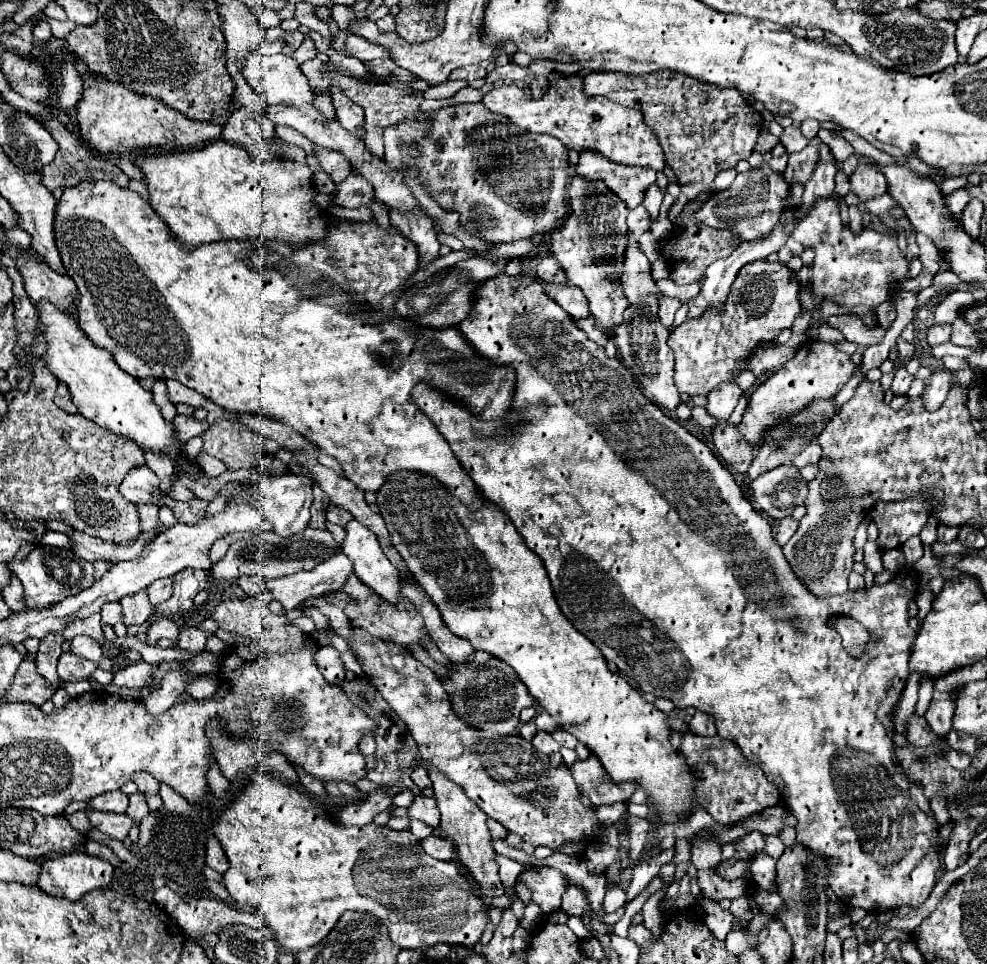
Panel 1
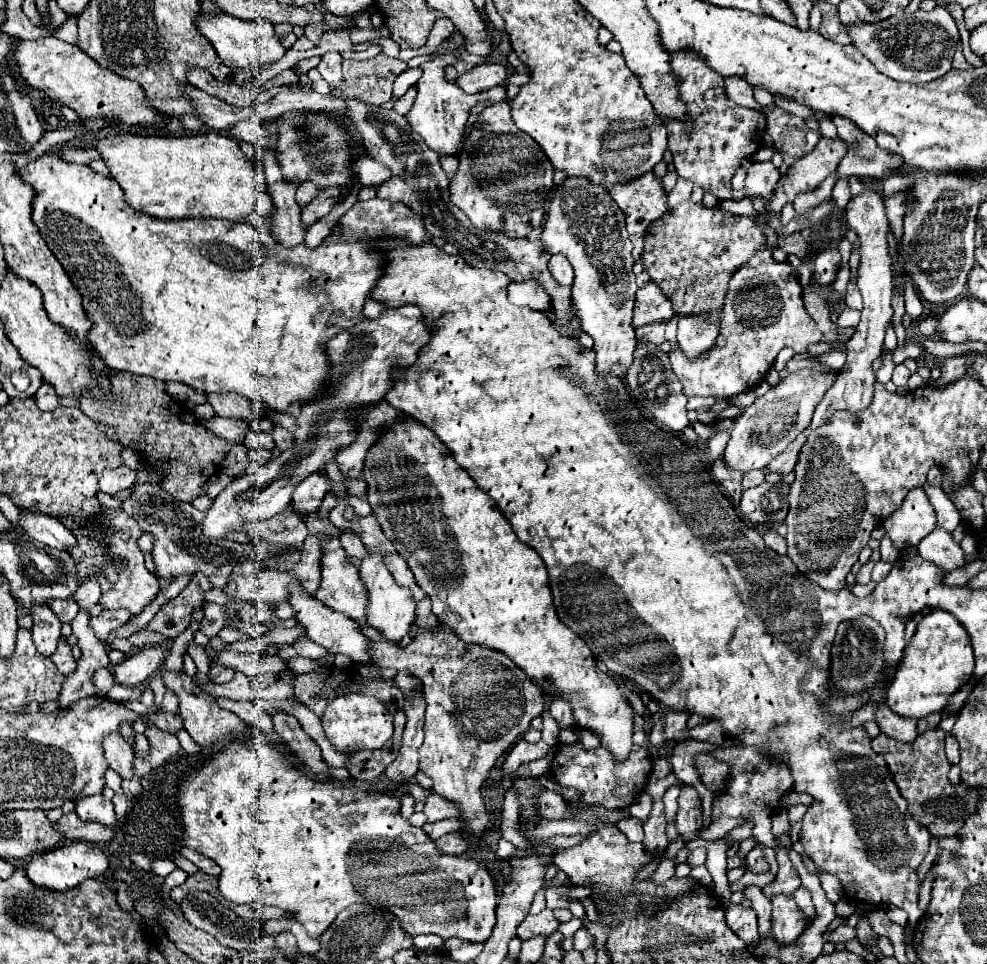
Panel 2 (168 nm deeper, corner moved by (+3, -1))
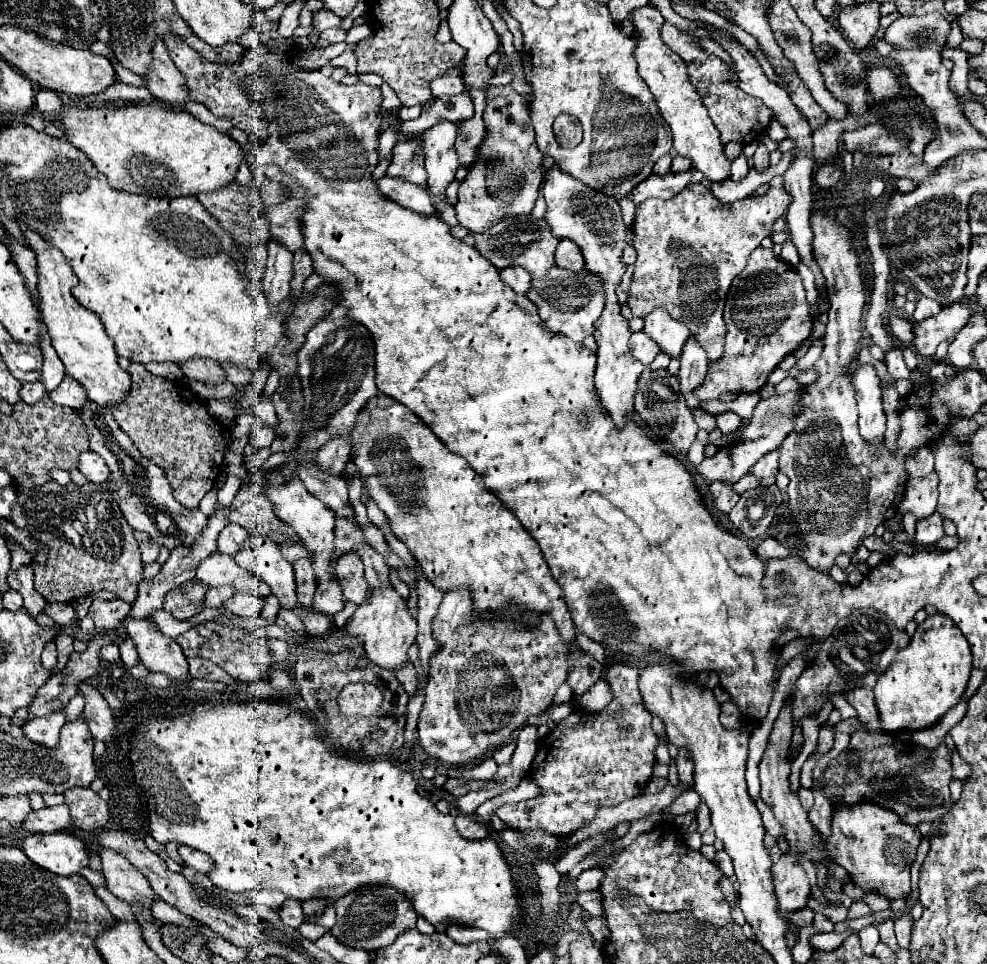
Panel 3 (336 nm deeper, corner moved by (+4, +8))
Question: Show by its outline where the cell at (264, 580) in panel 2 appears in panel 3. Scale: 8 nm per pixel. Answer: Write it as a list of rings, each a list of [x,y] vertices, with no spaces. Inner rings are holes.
[[[214,553],[208,559],[204,559],[198,565],[196,577],[210,587],[228,585],[236,591],[244,591],[250,595],[262,595],[262,597],[266,597],[268,593],[268,587],[264,583],[258,587],[256,575],[252,575],[250,571],[244,571],[244,567],[240,567],[230,555],[222,555],[222,553]]]

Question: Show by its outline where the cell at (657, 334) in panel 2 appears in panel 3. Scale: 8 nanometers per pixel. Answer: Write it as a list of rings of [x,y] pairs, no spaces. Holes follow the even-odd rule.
[[[634,331],[630,337],[630,353],[642,361],[642,363],[652,363],[654,357],[658,355],[660,347],[656,347],[656,343],[652,343],[652,339],[648,339],[648,335],[644,335],[644,331]]]

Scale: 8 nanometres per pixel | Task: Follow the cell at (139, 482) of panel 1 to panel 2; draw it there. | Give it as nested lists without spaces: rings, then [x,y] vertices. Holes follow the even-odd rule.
[[[119,466],[115,470],[105,470],[99,478],[99,490],[107,492],[107,494],[115,494],[121,490],[127,490],[135,484],[137,476],[133,470],[129,470],[127,466]]]

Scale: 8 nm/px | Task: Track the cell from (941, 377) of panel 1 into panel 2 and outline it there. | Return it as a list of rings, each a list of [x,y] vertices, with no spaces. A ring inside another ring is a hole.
[[[969,356],[947,358],[947,360],[941,364],[941,378],[939,378],[933,386],[935,386],[935,388],[941,388],[941,384],[949,384],[949,382],[959,380],[961,376],[965,376],[965,374],[967,374],[969,366],[971,366]]]

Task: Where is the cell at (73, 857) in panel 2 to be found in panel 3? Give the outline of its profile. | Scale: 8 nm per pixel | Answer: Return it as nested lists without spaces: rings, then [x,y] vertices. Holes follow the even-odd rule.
[[[68,831],[28,835],[22,851],[32,863],[62,877],[70,877],[90,865],[90,851],[86,849],[86,843]]]

